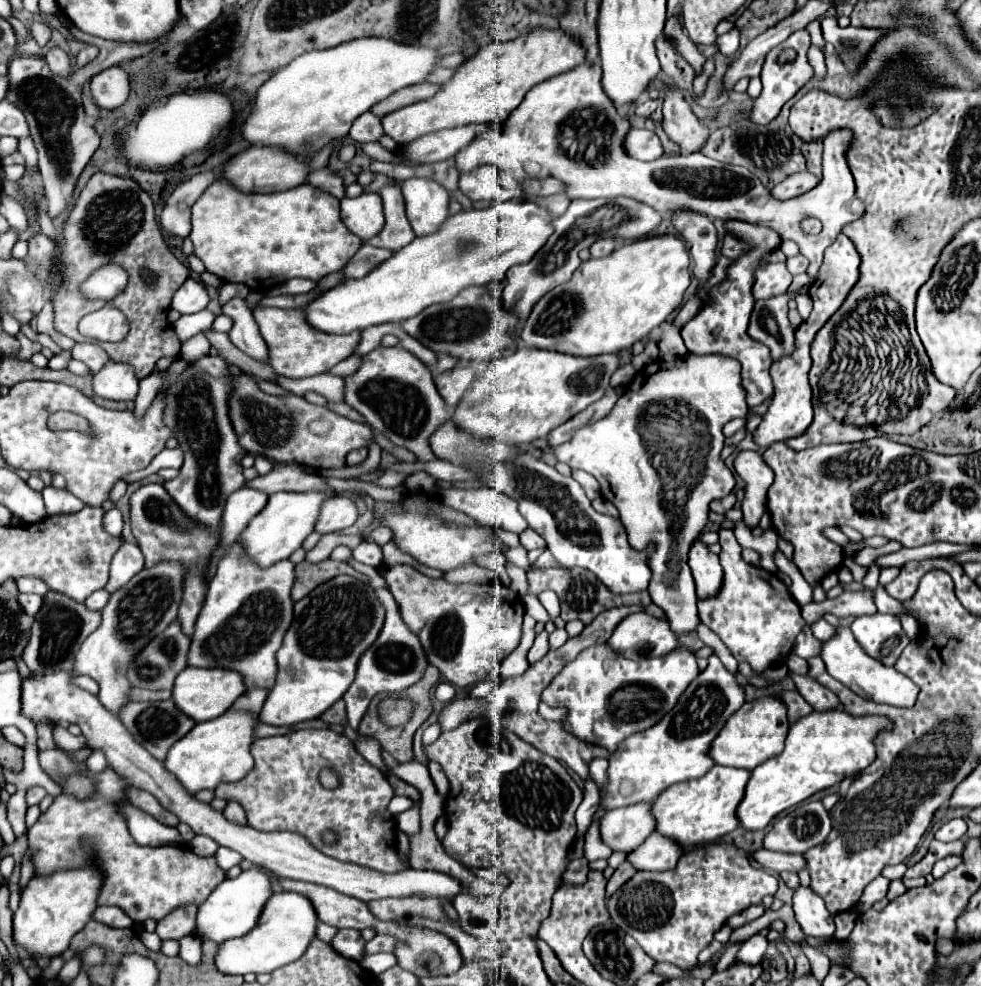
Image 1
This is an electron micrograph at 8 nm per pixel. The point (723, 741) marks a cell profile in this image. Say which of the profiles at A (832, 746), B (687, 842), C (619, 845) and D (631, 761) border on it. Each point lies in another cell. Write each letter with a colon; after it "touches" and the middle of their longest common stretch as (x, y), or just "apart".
A: touches (777, 754)
B: touches (733, 767)
C: apart
D: touches (719, 731)

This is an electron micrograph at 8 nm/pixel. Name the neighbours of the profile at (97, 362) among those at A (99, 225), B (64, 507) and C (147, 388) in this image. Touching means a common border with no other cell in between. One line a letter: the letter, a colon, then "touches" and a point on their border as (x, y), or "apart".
A: touches (104, 350)
B: apart
C: apart

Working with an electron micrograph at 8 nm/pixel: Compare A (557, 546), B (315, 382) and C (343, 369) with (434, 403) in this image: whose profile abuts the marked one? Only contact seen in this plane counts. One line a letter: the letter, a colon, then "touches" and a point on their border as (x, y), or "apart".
A: touches (433, 434)
B: touches (344, 388)
C: touches (356, 369)

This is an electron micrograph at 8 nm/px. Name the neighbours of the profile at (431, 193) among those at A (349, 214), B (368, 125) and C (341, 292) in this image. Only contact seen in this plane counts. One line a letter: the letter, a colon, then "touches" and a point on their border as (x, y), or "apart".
A: apart
B: apart
C: touches (435, 230)

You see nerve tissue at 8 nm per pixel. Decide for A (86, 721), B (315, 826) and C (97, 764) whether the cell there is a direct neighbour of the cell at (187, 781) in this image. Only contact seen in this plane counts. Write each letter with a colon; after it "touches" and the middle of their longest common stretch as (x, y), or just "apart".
A: touches (176, 779)
B: touches (249, 770)
C: apart

